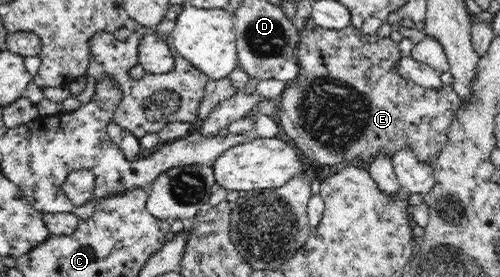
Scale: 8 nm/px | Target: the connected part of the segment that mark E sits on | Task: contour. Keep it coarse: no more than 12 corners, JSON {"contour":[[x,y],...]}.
{"contour":[[307,17],[277,96],[307,165],[410,150],[433,167],[460,98],[398,69],[397,34]]}

